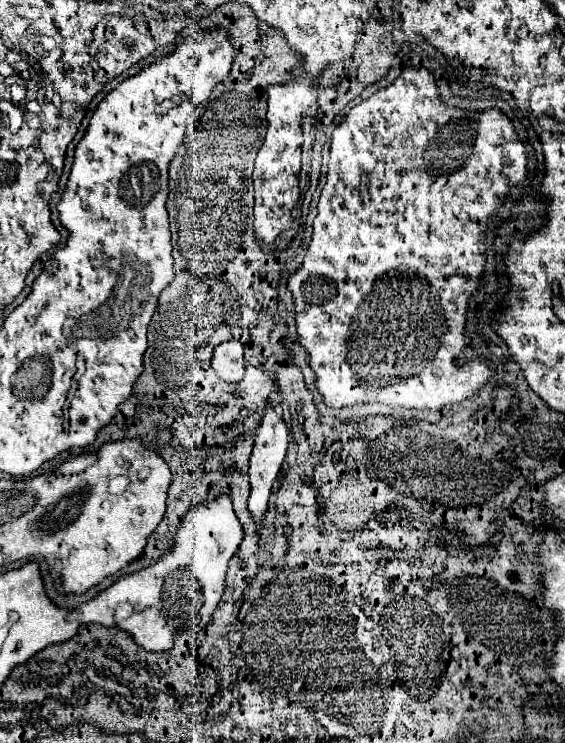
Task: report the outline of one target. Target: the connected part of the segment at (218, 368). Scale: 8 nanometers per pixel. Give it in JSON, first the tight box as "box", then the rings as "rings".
{"box":[213,340,245,382],"rings":[[[237,340],[219,344],[213,354],[213,370],[225,382],[239,382],[245,374],[243,344]]]}

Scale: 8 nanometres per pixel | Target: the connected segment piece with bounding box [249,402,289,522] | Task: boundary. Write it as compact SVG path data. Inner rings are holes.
M267 402L265 406L265 414L259 422L257 428L257 436L255 436L255 446L253 446L253 454L249 460L249 478L251 478L251 496L249 496L249 510L251 516L255 518L255 522L261 522L265 512L267 512L267 502L271 496L271 486L275 482L275 478L279 476L281 464L285 460L285 452L287 452L287 444L289 444L289 428L287 422L283 420L283 416L279 416L275 412L275 408Z

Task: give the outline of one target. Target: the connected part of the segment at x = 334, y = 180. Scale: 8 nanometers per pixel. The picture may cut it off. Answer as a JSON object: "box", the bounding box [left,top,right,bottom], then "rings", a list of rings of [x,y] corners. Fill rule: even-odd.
{"box":[287,68,527,410],"rings":[[[403,68],[401,76],[391,86],[375,92],[371,98],[351,108],[347,118],[333,130],[329,172],[325,188],[321,192],[319,214],[313,224],[313,238],[309,252],[305,256],[301,270],[295,272],[287,282],[287,288],[291,290],[295,300],[299,344],[311,356],[311,368],[317,374],[317,388],[323,394],[327,406],[343,408],[361,402],[381,402],[393,408],[441,410],[447,404],[473,398],[477,390],[483,384],[487,384],[487,380],[493,376],[493,370],[489,368],[487,362],[473,360],[469,364],[457,366],[459,352],[467,348],[467,338],[463,334],[465,312],[469,296],[479,286],[479,278],[485,268],[483,232],[489,222],[489,216],[503,204],[505,192],[509,192],[509,188],[519,180],[523,180],[525,176],[527,176],[527,150],[525,144],[519,140],[509,118],[497,108],[487,112],[473,112],[445,106],[437,94],[435,78],[427,68]]]}

